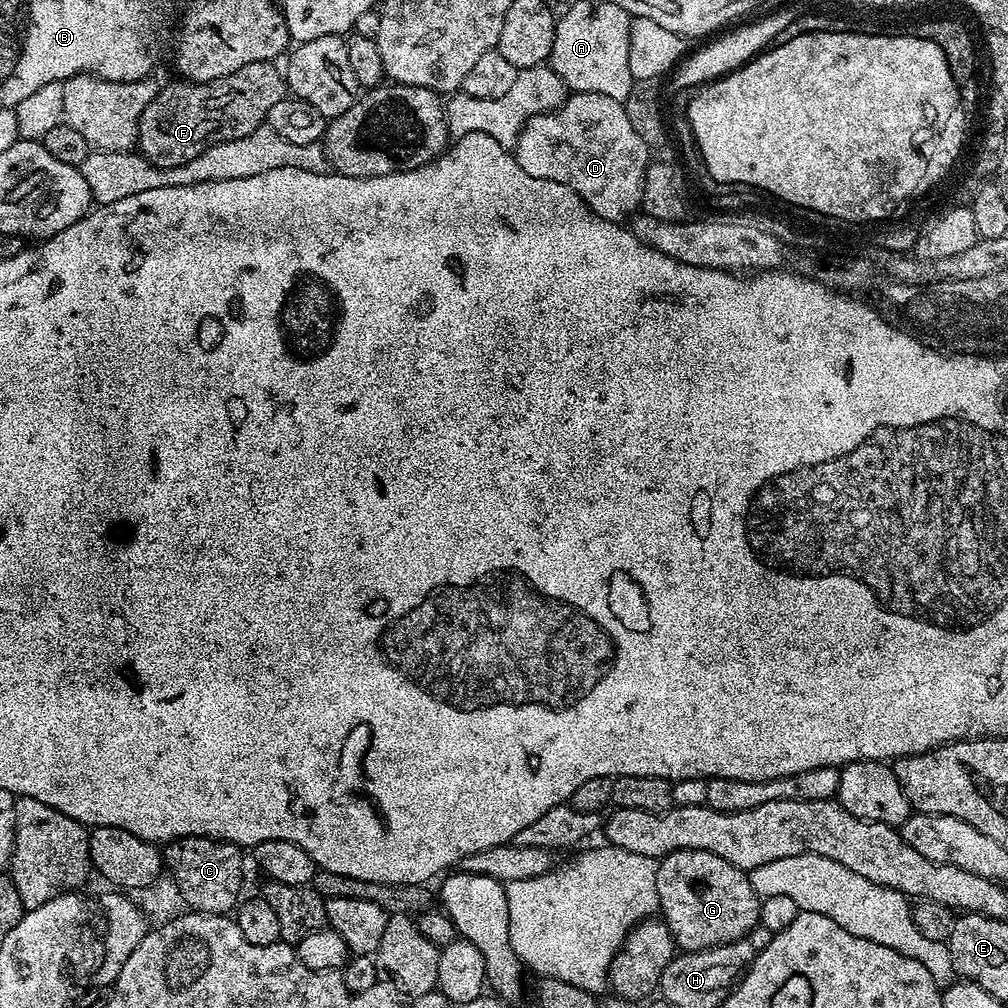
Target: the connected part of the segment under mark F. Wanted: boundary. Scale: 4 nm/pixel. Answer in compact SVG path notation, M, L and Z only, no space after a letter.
M270 60L250 62L250 66L242 66L242 70L234 70L234 74L226 74L226 78L214 78L214 82L199 84L193 80L176 78L173 84L168 84L165 88L161 87L150 102L150 106L142 110L142 118L138 122L136 139L140 155L159 168L173 168L200 156L208 149L209 144L250 135L253 130L267 121L270 109L289 95L284 73L276 67L277 65Z

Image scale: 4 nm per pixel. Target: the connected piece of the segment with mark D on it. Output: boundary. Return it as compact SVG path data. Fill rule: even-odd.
M572 92L559 108L529 118L514 145L518 166L522 166L526 174L570 186L570 190L579 194L590 211L603 220L613 222L627 221L641 207L644 175L650 163L648 152L650 145L638 138L638 130L634 130L623 103L614 98L606 98L606 94L589 92Z

